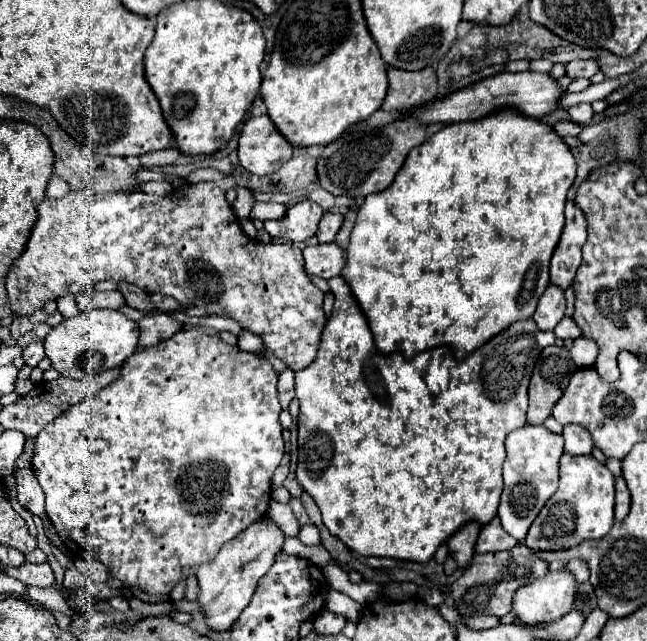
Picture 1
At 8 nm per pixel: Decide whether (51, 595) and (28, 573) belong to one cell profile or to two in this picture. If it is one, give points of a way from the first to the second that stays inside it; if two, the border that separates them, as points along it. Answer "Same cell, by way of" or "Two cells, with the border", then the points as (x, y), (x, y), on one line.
Two cells, with the border (27, 586), (49, 588), (54, 585), (54, 571), (50, 563), (48, 563), (47, 561)

